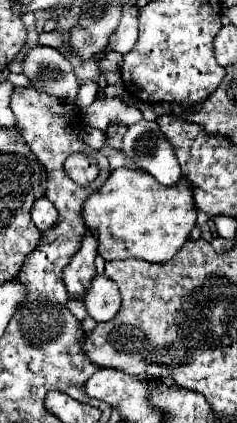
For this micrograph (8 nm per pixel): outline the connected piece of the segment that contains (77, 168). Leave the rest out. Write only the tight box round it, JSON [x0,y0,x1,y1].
[64,153,97,185]

